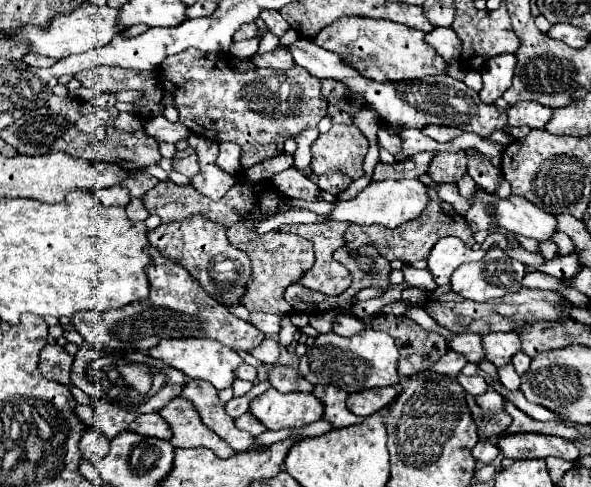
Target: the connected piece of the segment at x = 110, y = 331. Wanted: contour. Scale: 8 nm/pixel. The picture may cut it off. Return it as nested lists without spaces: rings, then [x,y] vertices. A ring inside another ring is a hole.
[[[151,245],[145,247],[145,251],[151,257],[151,265],[147,267],[147,279],[149,279],[149,291],[151,291],[149,299],[145,299],[145,303],[131,303],[129,307],[121,307],[117,311],[105,311],[105,315],[101,315],[99,311],[81,311],[81,315],[73,315],[73,319],[71,319],[73,329],[87,343],[91,343],[95,347],[109,347],[109,349],[121,349],[121,351],[147,351],[147,349],[155,347],[161,339],[177,339],[177,337],[211,337],[235,351],[249,351],[249,349],[261,345],[265,335],[261,331],[257,331],[257,327],[253,327],[251,323],[231,315],[223,305],[219,305],[213,297],[209,297],[203,289],[199,289],[197,279],[193,279],[179,263],[165,259]]]

